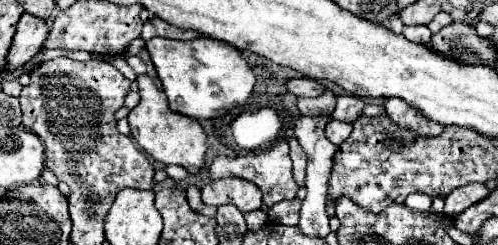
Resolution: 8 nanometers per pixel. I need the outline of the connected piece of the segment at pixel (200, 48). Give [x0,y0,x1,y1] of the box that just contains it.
[145,38,255,120]

